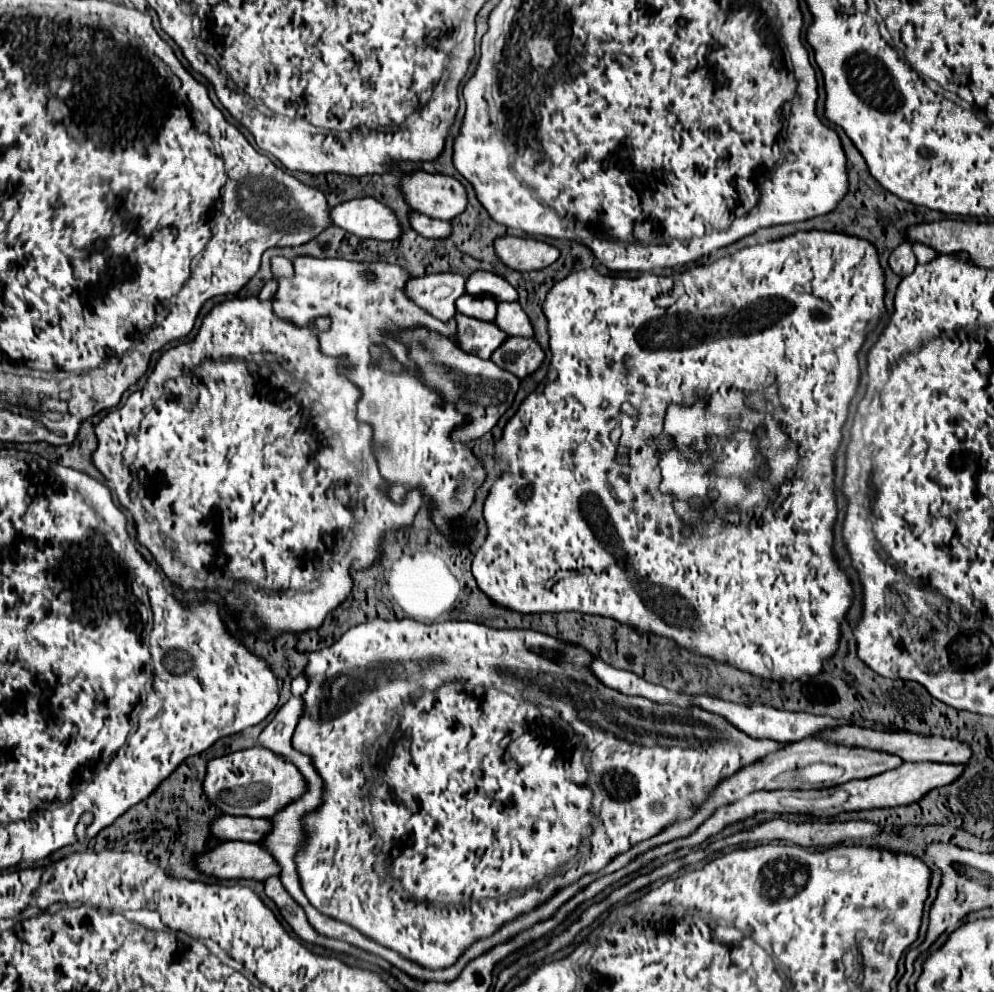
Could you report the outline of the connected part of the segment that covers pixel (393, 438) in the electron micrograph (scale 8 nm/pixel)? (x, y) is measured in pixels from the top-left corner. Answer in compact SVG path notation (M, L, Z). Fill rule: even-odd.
M311 255L297 257L293 259L293 277L279 277L277 279L277 293L273 295L273 311L279 317L285 317L287 321L293 321L293 325L305 325L309 327L317 317L329 317L331 327L325 333L319 333L319 349L323 355L331 355L339 359L339 365L351 365L349 371L343 375L353 381L361 389L361 399L359 399L359 409L357 409L357 419L361 423L371 425L373 429L373 441L376 451L378 466L382 477L387 483L381 487L387 497L393 503L403 503L405 495L413 489L421 489L421 495L431 503L431 521L437 527L437 531L449 541L457 545L469 545L473 541L471 533L463 525L463 521L469 517L469 509L475 501L475 491L477 487L483 485L487 471L483 463L473 455L471 447L467 443L459 443L451 439L451 433L469 423L469 417L457 411L457 405L445 401L435 389L427 387L421 383L417 365L409 361L409 351L407 345L395 339L395 333L415 329L415 327L425 327L441 337L451 339L457 345L457 323L455 319L449 319L447 323L439 321L437 317L429 315L425 309L415 305L407 295L405 295L405 285L413 275L387 261L349 261L341 257L325 257L317 259ZM371 345L385 345L389 353L401 363L399 373L385 371L377 361L371 359L369 347Z

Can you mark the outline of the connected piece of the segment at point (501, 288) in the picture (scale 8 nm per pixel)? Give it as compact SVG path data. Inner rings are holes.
M475 271L467 279L467 293L475 297L493 297L495 301L517 301L515 287L501 275L489 271Z

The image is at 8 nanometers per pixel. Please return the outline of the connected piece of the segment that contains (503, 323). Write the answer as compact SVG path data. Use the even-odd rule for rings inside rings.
M499 303L495 323L507 335L533 337L533 325L531 325L527 313L521 309L519 303Z

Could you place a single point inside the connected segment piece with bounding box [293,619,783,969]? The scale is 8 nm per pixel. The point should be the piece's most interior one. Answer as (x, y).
(486, 803)

